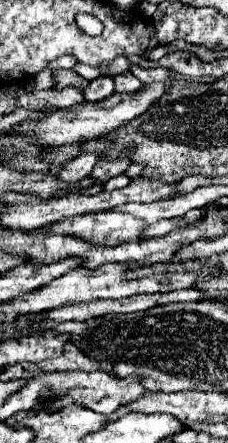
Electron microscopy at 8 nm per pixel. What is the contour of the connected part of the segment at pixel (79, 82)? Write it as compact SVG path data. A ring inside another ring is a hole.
M57 70L55 72L55 80L57 80L57 86L55 86L57 90L61 90L65 86L75 86L77 90L83 92L87 88L87 80L77 76L73 70Z

